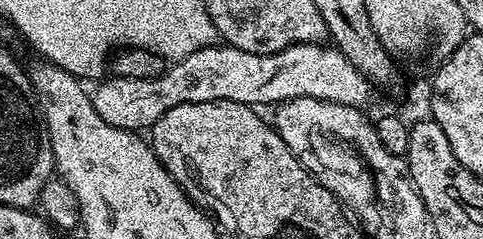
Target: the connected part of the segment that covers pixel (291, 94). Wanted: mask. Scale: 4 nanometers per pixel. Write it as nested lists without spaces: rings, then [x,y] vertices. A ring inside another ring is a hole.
[[[299,43],[273,55],[246,53],[237,47],[213,45],[173,62],[154,79],[108,77],[97,82],[95,87],[96,92],[93,90],[90,98],[98,117],[118,129],[137,133],[151,129],[158,117],[174,109],[174,105],[205,103],[215,99],[249,105],[279,105],[305,95],[360,109],[365,106],[363,103],[370,92],[368,80],[358,73],[358,69],[354,69],[354,65],[350,65],[341,51],[319,43]]]

